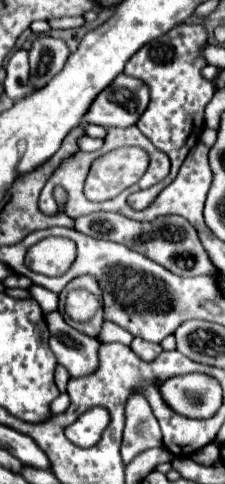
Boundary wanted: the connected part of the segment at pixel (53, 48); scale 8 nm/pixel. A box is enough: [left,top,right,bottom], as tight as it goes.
[30,36,70,88]

